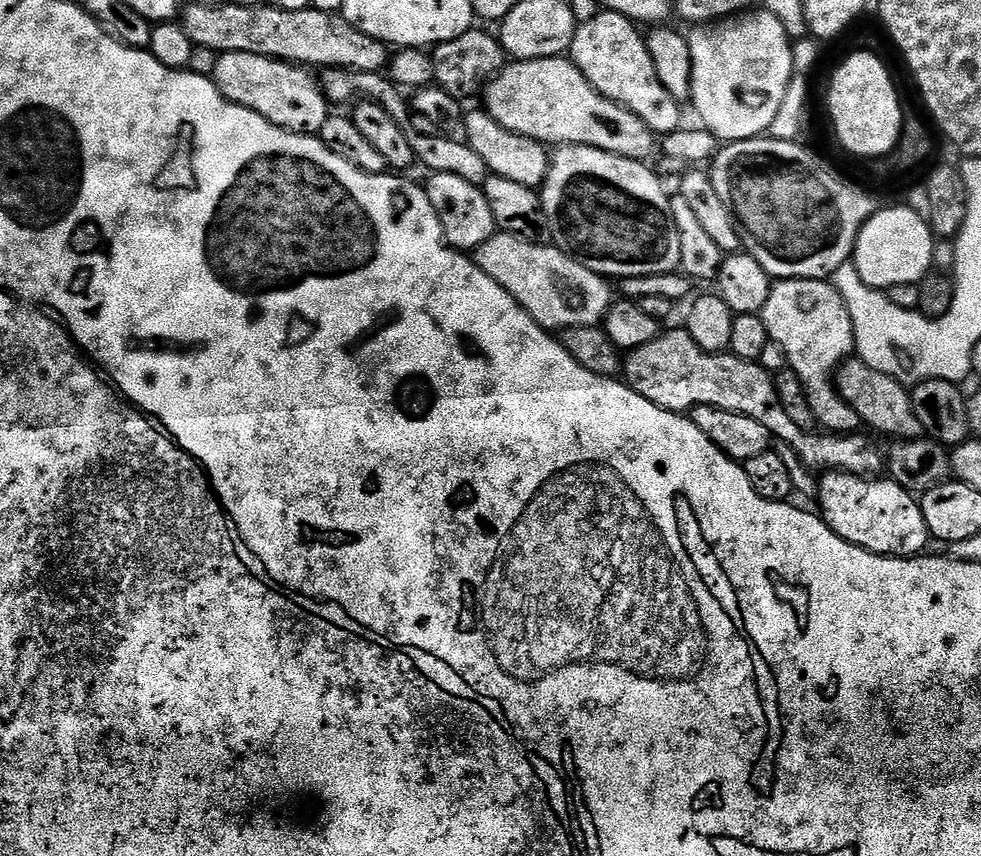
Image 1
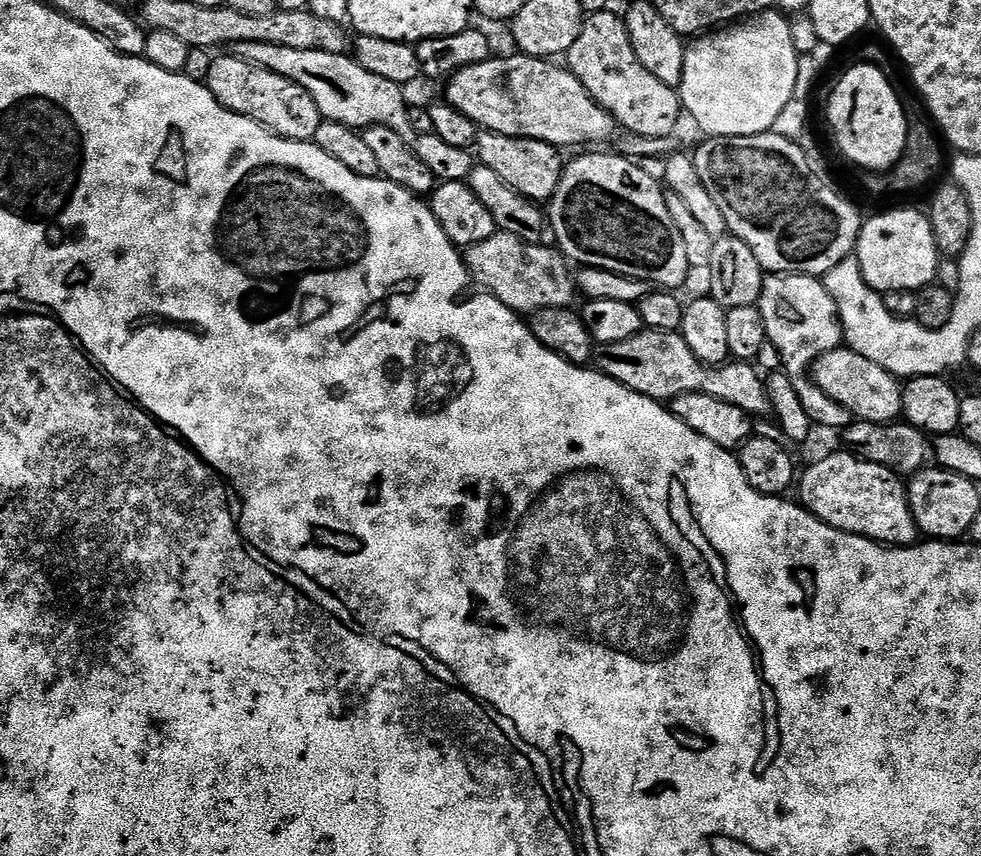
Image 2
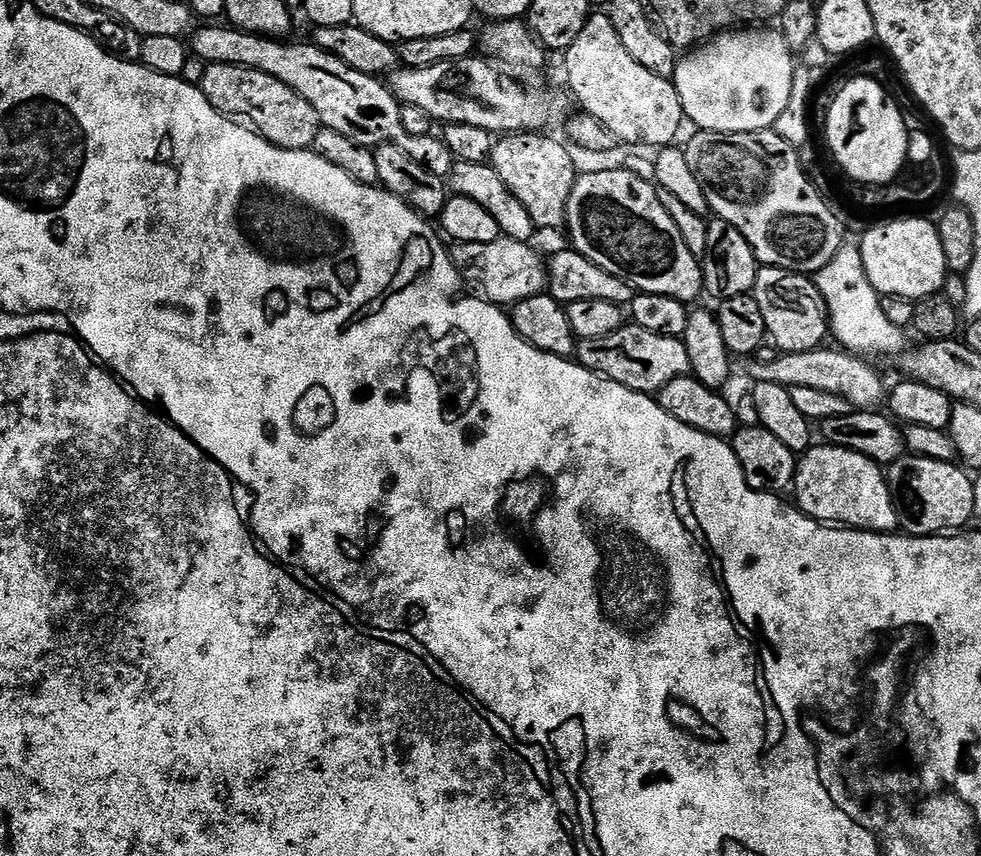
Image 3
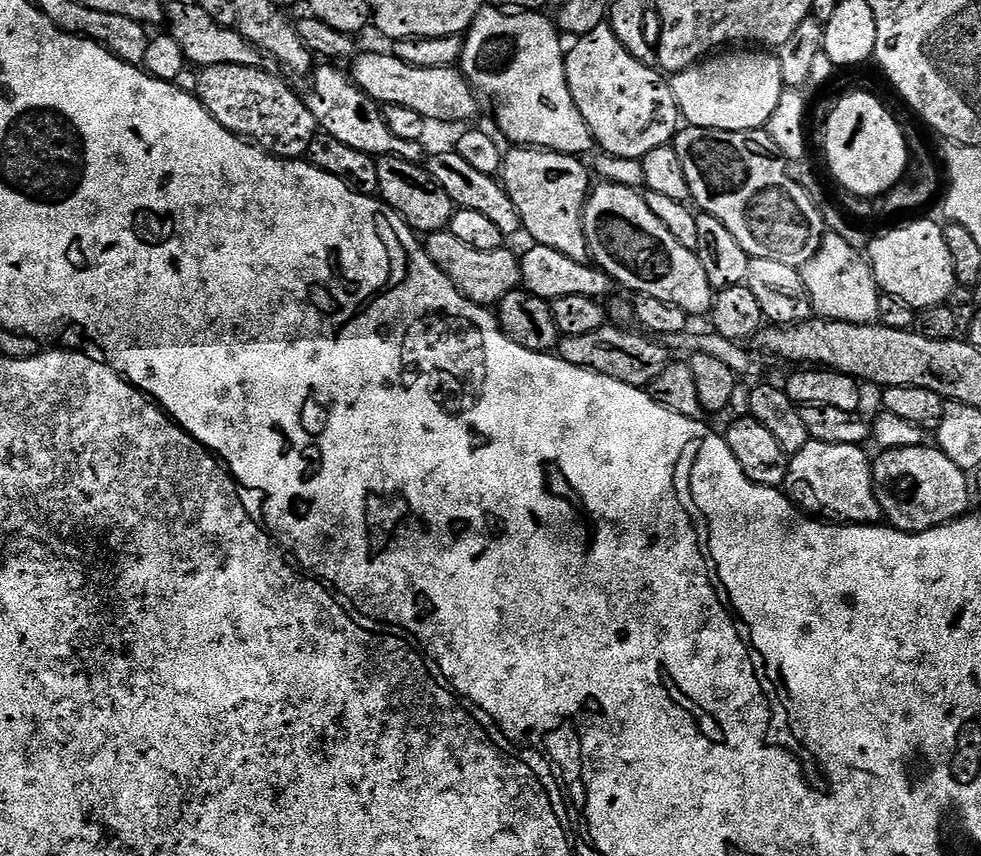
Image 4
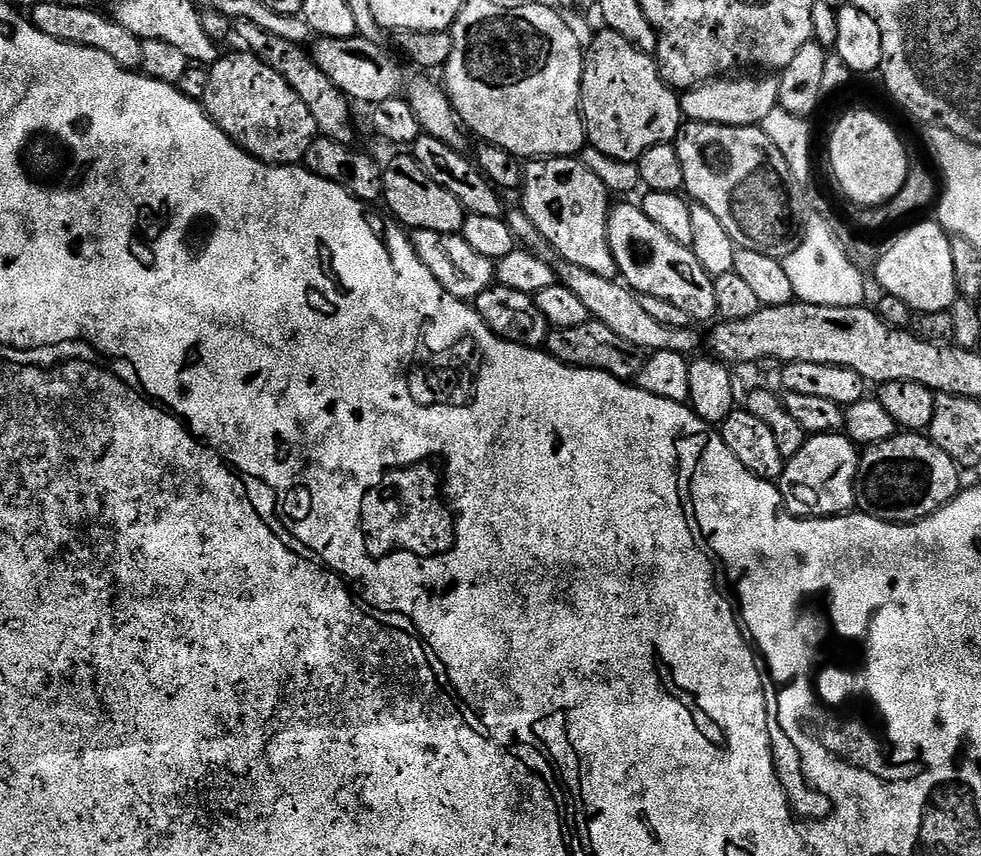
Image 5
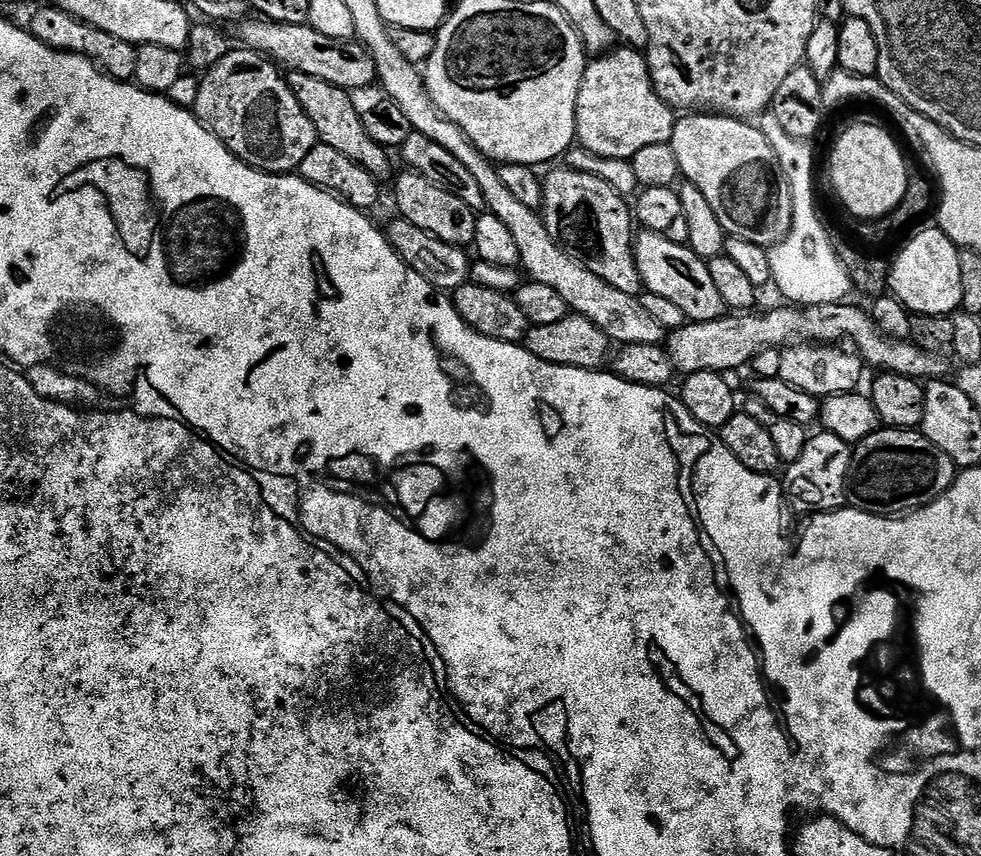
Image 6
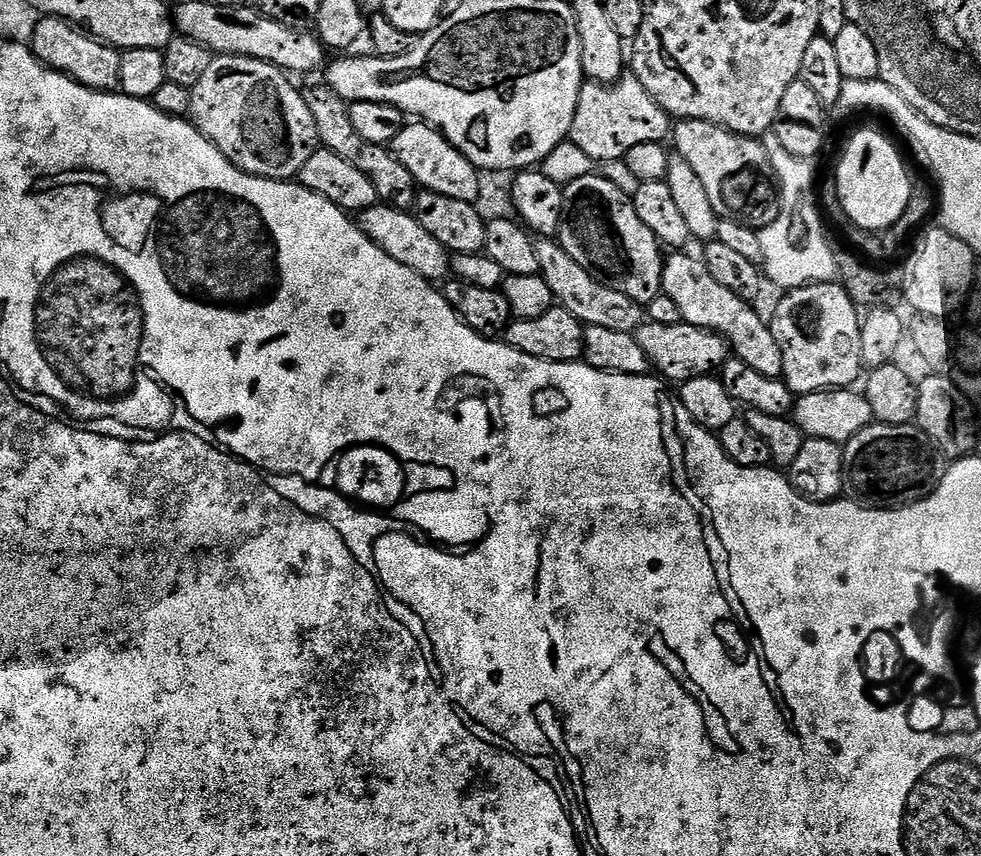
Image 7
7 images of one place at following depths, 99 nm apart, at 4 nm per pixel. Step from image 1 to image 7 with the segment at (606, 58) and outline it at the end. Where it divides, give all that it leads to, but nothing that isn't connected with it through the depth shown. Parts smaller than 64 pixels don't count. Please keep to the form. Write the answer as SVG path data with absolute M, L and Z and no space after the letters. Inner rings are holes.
M625 74L609 86L599 82L585 83L578 94L570 142L578 150L590 154L598 162L623 160L624 155L642 142L664 142L670 136L670 117L656 99L638 82L638 78Z

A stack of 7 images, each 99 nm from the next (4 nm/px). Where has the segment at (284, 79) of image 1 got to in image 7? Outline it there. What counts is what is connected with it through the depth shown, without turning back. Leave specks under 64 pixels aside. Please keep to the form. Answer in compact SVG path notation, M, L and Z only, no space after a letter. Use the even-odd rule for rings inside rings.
M217 55L210 62L206 74L192 87L190 122L217 148L235 168L251 176L267 180L287 180L299 177L304 163L321 147L318 126L310 115L301 89L295 88L281 69L245 56Z

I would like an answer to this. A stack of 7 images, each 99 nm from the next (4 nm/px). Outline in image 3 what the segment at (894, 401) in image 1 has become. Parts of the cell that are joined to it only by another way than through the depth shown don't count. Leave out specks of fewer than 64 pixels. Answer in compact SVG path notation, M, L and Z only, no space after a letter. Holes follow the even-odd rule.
M821 346L805 352L786 352L771 363L752 358L747 361L748 372L755 382L778 382L790 389L806 386L810 390L818 390L831 396L845 396L856 410L872 410L883 405L886 400L886 384L884 388L883 378L864 361L867 359L836 346L828 347Z

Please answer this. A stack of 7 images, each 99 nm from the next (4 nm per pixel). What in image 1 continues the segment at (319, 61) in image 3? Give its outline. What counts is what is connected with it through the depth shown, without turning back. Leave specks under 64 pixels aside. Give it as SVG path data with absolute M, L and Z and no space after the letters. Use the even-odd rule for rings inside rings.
M325 68L322 72L322 87L324 95L333 105L344 103L347 105L349 102L355 101L357 97L373 100L374 103L382 105L390 114L390 118L394 118L394 122L398 122L398 126L402 126L402 134L406 134L410 146L414 146L417 161L421 165L424 163L428 167L429 173L454 174L457 178L466 178L466 182L481 186L488 181L490 173L486 162L482 162L482 157L463 139L452 134L438 136L418 134L418 130L414 130L409 101L400 97L401 89L387 75L378 72L351 72L348 68Z

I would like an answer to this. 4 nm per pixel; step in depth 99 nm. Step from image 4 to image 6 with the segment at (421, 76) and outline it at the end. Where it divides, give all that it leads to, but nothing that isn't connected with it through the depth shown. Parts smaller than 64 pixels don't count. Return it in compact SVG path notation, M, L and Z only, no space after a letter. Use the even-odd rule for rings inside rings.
M248 18L239 25L238 30L244 43L241 45L247 51L271 58L285 69L310 74L313 78L322 78L322 82L349 90L368 88L377 83L375 60L364 44L355 39L326 38L326 34L318 34L318 30L308 24L276 24L263 18Z

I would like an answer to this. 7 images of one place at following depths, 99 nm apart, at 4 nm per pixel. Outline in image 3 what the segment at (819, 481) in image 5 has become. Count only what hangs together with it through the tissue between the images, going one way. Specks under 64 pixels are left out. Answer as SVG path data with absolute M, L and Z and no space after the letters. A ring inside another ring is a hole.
M821 443L803 453L796 462L796 478L794 481L795 503L801 512L813 520L821 521L829 526L843 526L854 528L861 532L879 532L892 534L901 527L900 515L896 503L892 500L892 491L888 485L885 469L870 458L858 454L854 450L835 448L830 443Z

